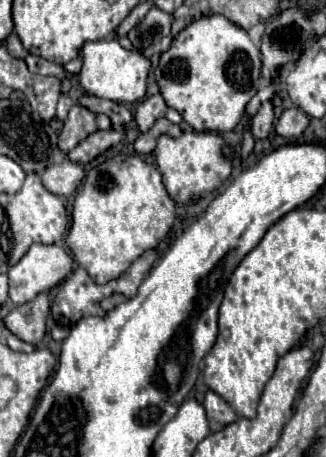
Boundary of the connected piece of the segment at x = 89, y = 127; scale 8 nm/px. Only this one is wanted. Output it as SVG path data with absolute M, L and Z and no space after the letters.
M74 104L68 112L68 118L64 120L64 128L58 136L58 148L62 152L70 152L80 140L84 140L84 136L96 132L96 130L104 130L110 128L110 120L104 114L94 114L84 106Z

